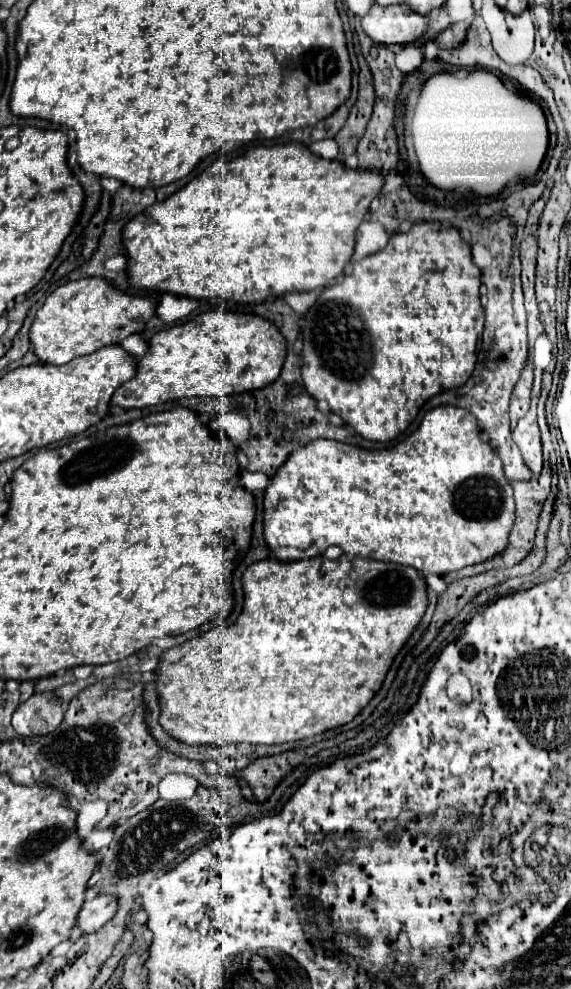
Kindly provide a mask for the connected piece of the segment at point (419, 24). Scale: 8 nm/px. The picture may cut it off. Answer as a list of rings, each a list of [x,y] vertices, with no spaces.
[[[374,4],[370,12],[362,18],[364,32],[380,44],[404,44],[414,42],[428,28],[428,20],[408,6],[378,6]]]

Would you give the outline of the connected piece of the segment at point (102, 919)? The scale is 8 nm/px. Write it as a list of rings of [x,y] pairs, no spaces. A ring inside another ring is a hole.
[[[100,894],[90,902],[84,902],[80,914],[78,914],[78,922],[76,928],[86,936],[86,934],[94,934],[96,930],[100,930],[116,912],[116,898],[108,896],[108,894]]]

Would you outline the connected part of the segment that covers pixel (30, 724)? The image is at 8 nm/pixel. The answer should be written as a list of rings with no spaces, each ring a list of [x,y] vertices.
[[[54,692],[30,696],[12,714],[12,726],[22,736],[38,736],[54,732],[64,718],[62,702]]]

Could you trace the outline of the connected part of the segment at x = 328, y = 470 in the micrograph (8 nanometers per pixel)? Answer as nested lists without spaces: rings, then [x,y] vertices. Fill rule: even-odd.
[[[438,406],[438,408],[428,410],[424,420],[420,422],[420,426],[408,438],[404,438],[384,450],[364,450],[364,448],[356,448],[356,446],[350,446],[350,444],[344,444],[338,440],[322,440],[322,438],[312,440],[306,446],[302,446],[300,450],[294,450],[286,458],[286,462],[280,466],[280,470],[276,470],[276,474],[270,478],[270,484],[264,492],[264,500],[266,500],[266,504],[264,504],[264,540],[266,540],[268,548],[272,550],[272,554],[282,562],[312,558],[316,554],[324,554],[326,548],[330,548],[330,546],[340,546],[344,550],[344,554],[412,566],[422,576],[446,574],[446,572],[460,570],[464,566],[472,566],[472,564],[492,558],[494,554],[498,554],[506,548],[508,534],[514,524],[514,496],[512,496],[510,482],[504,476],[502,462],[496,456],[496,452],[480,438],[480,428],[478,428],[476,418],[470,412],[456,408],[456,406]]]

